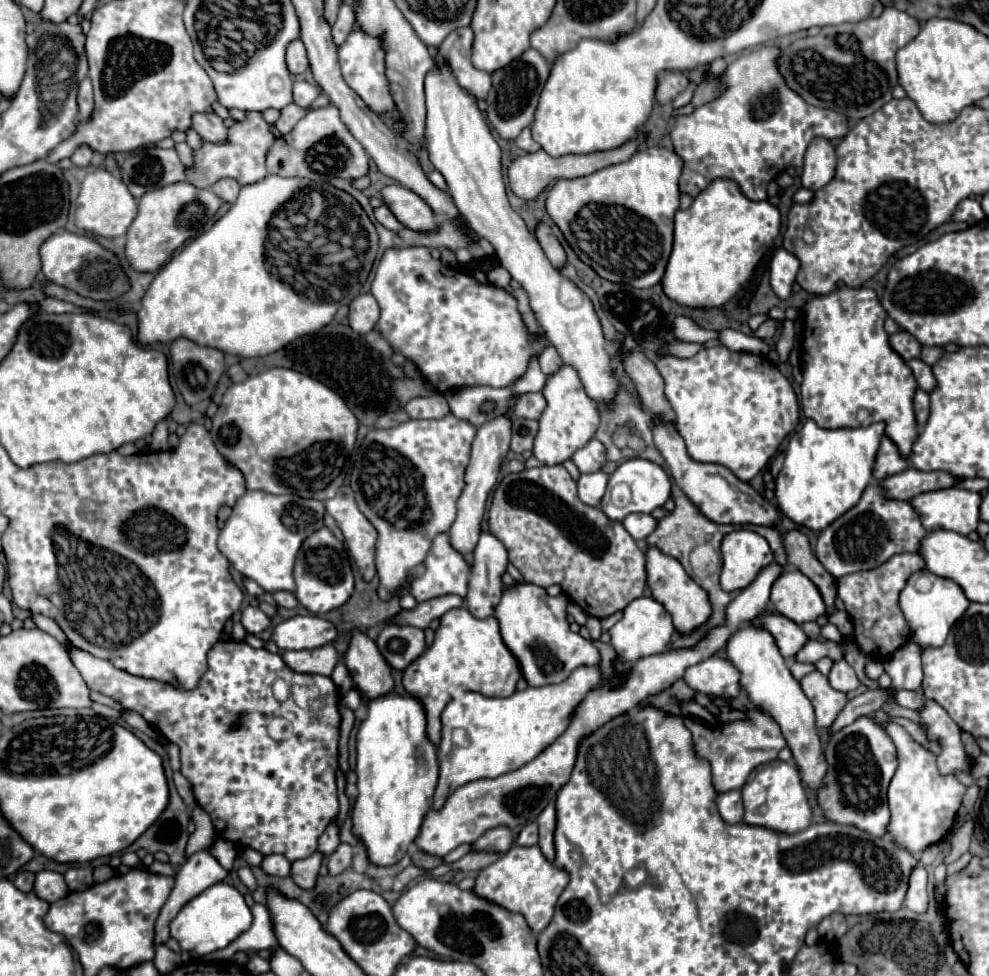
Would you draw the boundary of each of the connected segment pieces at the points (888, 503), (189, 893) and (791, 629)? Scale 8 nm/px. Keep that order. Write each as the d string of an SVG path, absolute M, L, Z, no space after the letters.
M872 482L860 502L850 508L844 516L834 520L824 532L818 534L816 558L834 576L842 578L858 570L872 570L902 552L918 552L920 540L926 536L926 528L920 524L920 516L914 512L910 502L886 500L878 482Z
M204 848L194 856L190 856L186 864L178 870L176 886L156 920L156 944L168 940L168 924L186 902L190 902L194 896L198 896L212 884L222 882L226 876L228 872L218 864L210 848Z
M766 612L752 622L762 624L776 638L776 644L778 644L780 654L784 658L794 658L798 654L798 650L810 640L796 622L792 622L784 616L778 616L778 614L768 614Z

